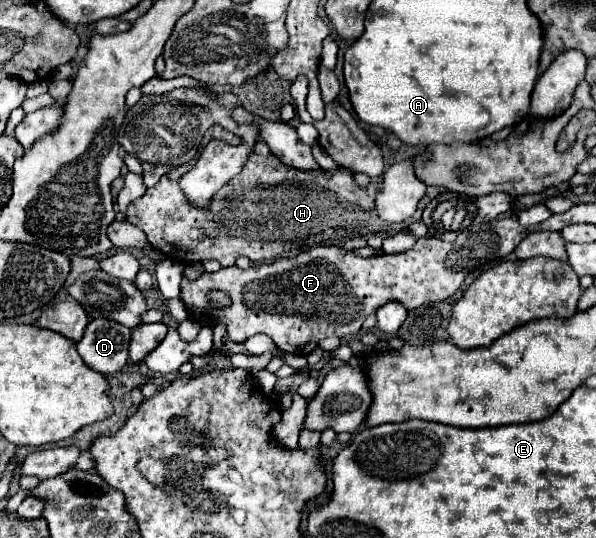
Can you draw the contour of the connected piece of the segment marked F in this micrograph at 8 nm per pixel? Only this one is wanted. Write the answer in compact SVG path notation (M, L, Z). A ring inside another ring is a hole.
M503 217L495 219L489 223L483 223L479 227L471 227L471 231L459 233L457 243L447 243L435 237L423 237L417 239L415 247L397 253L397 255L373 255L373 257L357 257L351 251L345 251L341 247L313 247L309 251L299 253L297 257L291 259L281 259L275 263L263 263L255 265L249 269L239 269L239 267L223 267L217 273L201 273L197 279L183 277L181 281L181 301L185 303L189 317L193 321L207 321L215 323L217 319L225 323L227 337L233 343L243 343L251 335L265 333L269 335L277 349L293 355L303 355L307 357L321 339L325 337L355 337L363 325L363 319L385 305L387 301L401 301L407 309L417 309L427 303L439 303L449 299L465 281L467 271L477 269L477 265L491 263L495 259L501 259L509 255L525 235L531 233L531 229L523 229L515 217ZM213 289L225 291L231 299L231 305L225 307L213 307L209 293Z

